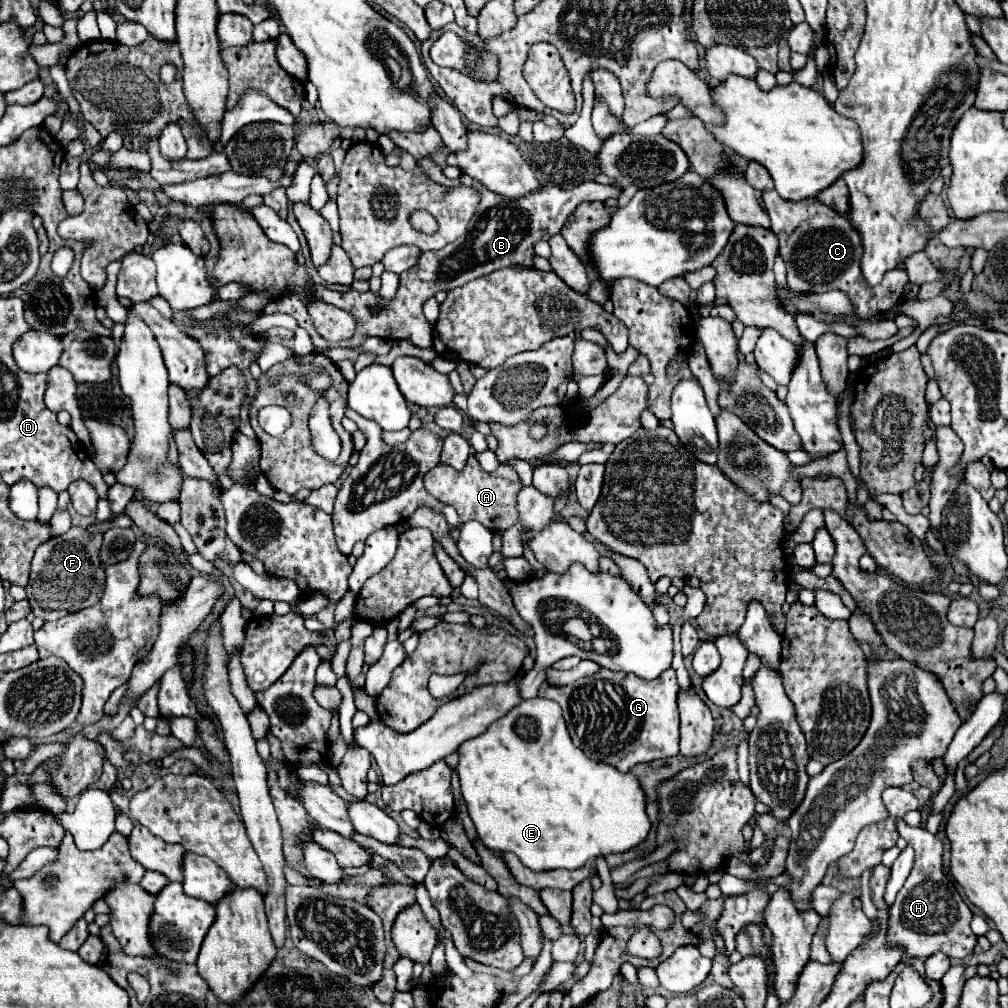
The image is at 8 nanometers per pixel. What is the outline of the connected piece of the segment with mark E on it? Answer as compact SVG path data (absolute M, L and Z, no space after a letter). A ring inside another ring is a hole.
M532 698L532 700L524 700L520 702L516 708L512 708L512 712L508 712L508 716L502 716L500 720L496 720L494 724L488 726L488 730L480 736L476 736L476 740L468 740L464 744L460 744L458 748L460 754L460 764L458 764L458 776L460 776L460 786L462 786L462 796L466 800L470 818L478 830L478 836L482 840L484 846L488 846L490 850L500 850L500 852L512 852L520 858L520 862L524 866L528 866L534 872L546 872L546 870L556 870L556 868L564 868L564 870L576 870L582 868L590 858L598 858L598 856L606 856L606 854L618 854L618 852L628 852L632 848L636 848L640 842L646 840L648 832L650 832L650 820L646 816L646 796L644 790L638 782L638 778L632 772L620 772L618 768L604 764L604 762L596 762L592 758L588 758L580 748L576 748L570 740L568 728L564 724L562 718L562 710L554 700L546 700L546 698Z

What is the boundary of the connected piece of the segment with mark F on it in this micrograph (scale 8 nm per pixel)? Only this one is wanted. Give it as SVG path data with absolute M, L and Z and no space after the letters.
M70 528L58 538L50 538L36 548L32 560L30 582L26 586L28 602L34 616L48 620L58 620L70 612L92 606L100 600L104 592L104 570L98 562L102 534L88 536L84 528Z

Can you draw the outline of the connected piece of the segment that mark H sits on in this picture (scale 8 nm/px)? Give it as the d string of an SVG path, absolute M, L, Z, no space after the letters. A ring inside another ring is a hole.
M902 818L896 820L896 830L914 846L916 864L892 904L886 940L890 944L902 944L906 954L914 958L928 958L934 952L944 952L950 958L966 958L976 946L976 936L970 930L972 912L944 874L942 842L926 828L912 828Z

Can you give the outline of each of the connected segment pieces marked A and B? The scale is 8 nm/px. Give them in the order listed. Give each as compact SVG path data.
M470 456L464 472L452 472L452 468L438 464L432 472L428 472L428 480L424 484L432 496L454 506L462 522L478 520L490 532L504 532L516 524L516 496L522 484L516 470L508 464L498 466L494 472L484 472L476 464L476 458Z
M420 160L418 162L426 174L446 188L456 188L456 186L470 186L480 192L480 204L478 210L472 218L472 224L468 226L466 238L460 238L448 248L436 250L436 252L422 252L416 268L410 268L408 272L400 274L400 286L398 292L392 300L384 300L382 296L374 292L354 292L348 290L344 294L332 292L328 288L316 286L316 296L320 296L324 302L334 304L346 312L350 312L358 326L352 338L342 340L336 344L336 348L356 348L360 346L366 336L378 336L378 338L388 338L388 340L410 340L412 344L420 348L430 348L433 339L433 327L424 318L423 304L432 298L438 290L452 290L458 286L464 286L466 282L480 278L482 274L490 274L508 266L522 266L522 268L532 268L534 266L534 244L540 240L548 240L554 234L560 234L564 222L572 212L576 210L578 204L582 202L604 202L610 196L618 198L620 188L618 186L604 186L598 182L584 182L574 188L562 190L556 186L544 186L536 196L526 196L524 200L504 200L496 196L494 192L488 192L488 188L477 180L472 180L470 176L462 174L459 178L448 180L440 168L432 160Z

